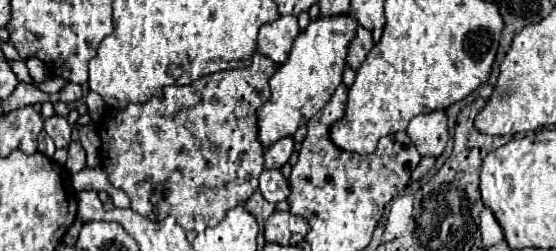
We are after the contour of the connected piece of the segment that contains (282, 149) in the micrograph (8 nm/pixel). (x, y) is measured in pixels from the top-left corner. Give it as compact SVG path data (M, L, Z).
M291 136L275 142L275 144L265 152L265 168L267 168L267 170L269 170L269 168L277 168L277 170L279 170L279 168L289 160L291 152L293 152L293 138L291 138Z

